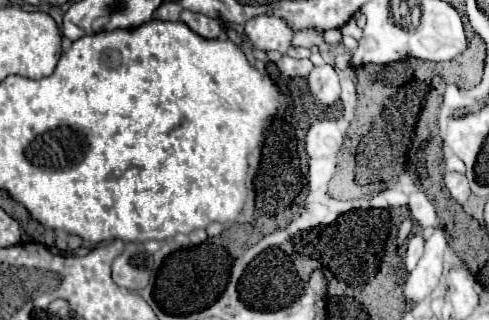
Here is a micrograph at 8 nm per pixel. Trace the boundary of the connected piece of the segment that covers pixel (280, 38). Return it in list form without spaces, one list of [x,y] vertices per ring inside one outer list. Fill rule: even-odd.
[[[256,16],[244,24],[244,38],[250,42],[252,50],[276,50],[284,54],[290,48],[292,36],[290,26],[276,16]]]

